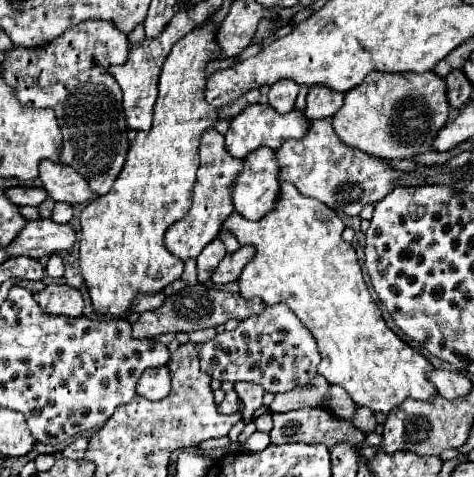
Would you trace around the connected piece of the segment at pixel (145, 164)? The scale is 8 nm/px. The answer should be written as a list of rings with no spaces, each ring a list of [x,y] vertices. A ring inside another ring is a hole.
[[[206,21],[202,27],[196,27],[190,35],[176,42],[166,58],[159,76],[158,99],[154,105],[154,121],[148,133],[138,133],[134,143],[128,149],[128,157],[124,169],[114,181],[112,189],[98,197],[98,201],[90,201],[80,215],[80,273],[86,281],[92,305],[96,313],[110,315],[126,315],[130,311],[130,303],[138,291],[156,293],[162,291],[172,281],[180,279],[184,271],[184,261],[174,257],[164,247],[166,229],[182,219],[190,209],[192,187],[196,181],[198,169],[198,145],[202,131],[210,129],[216,119],[216,107],[208,105],[204,97],[206,85],[206,63],[218,51],[214,41],[214,25]]]

